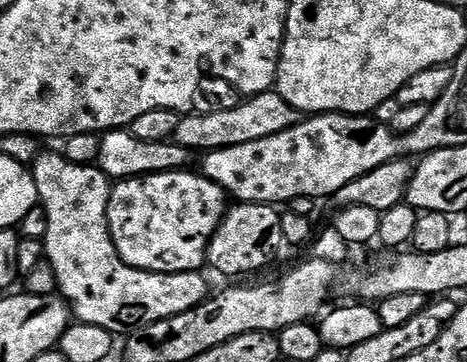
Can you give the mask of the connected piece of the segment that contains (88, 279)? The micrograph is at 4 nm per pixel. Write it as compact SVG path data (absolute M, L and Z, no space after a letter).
M43 150L32 164L38 201L48 213L44 257L56 269L58 291L79 323L100 325L115 337L188 313L211 294L205 274L196 271L161 275L130 267L120 257L108 225L112 180L98 165L74 164L57 150Z

